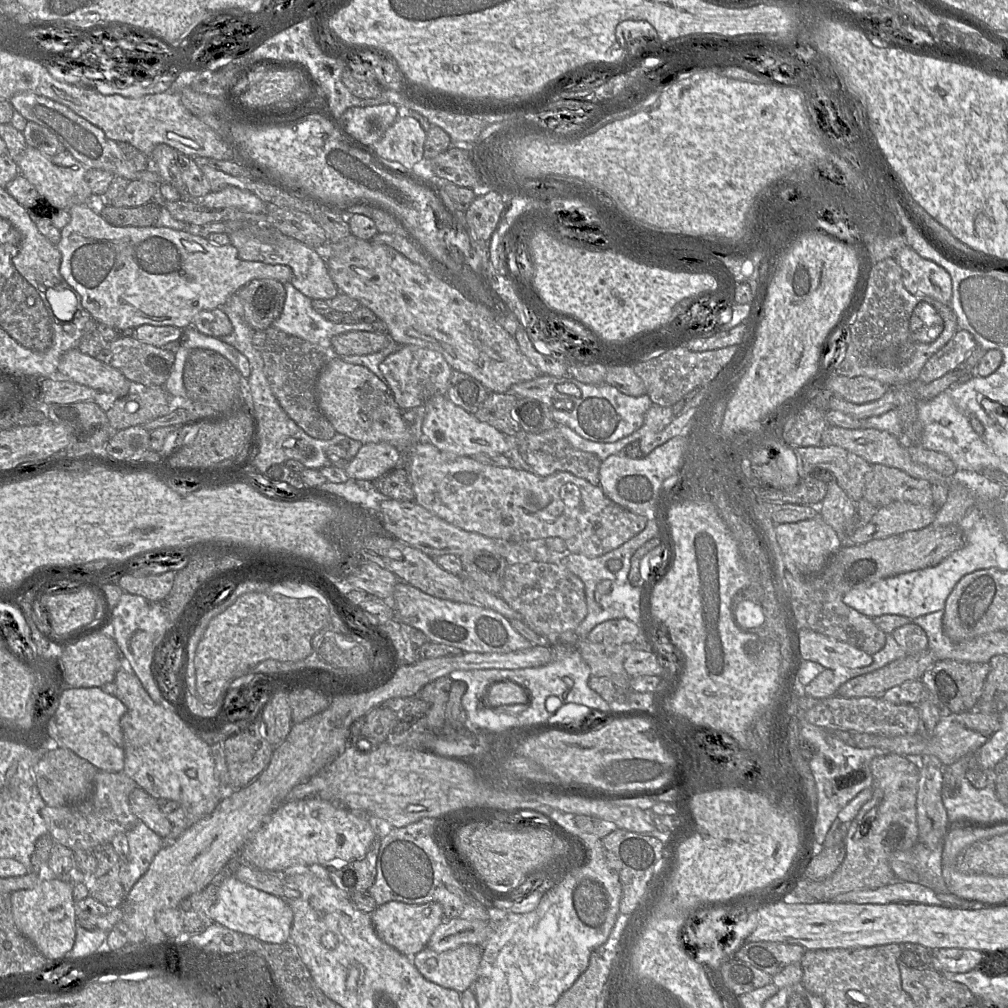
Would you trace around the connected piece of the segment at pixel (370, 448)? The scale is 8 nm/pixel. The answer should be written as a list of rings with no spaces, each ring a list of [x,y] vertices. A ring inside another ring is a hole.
[[[386,443],[363,444],[345,471],[351,479],[376,479],[404,465],[404,455]]]

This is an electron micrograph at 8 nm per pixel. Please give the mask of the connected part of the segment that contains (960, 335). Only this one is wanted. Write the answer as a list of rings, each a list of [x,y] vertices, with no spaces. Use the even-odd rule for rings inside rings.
[[[958,329],[954,336],[921,369],[918,381],[928,384],[955,369],[976,348],[977,343],[966,330]]]

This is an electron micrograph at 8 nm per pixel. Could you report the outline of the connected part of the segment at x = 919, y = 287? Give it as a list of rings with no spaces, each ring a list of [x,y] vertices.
[[[904,246],[895,260],[902,270],[902,281],[912,295],[925,295],[945,305],[952,298],[952,280],[946,270],[919,256],[911,247]]]

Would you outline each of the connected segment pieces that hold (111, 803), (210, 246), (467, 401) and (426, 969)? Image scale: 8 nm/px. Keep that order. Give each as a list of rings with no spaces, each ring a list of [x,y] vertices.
[[[97,771],[94,789],[89,798],[75,805],[45,806],[41,810],[49,835],[61,845],[74,850],[93,850],[100,843],[111,843],[118,833],[127,833],[137,823],[129,804],[129,794],[138,785],[124,772]]]
[[[80,204],[69,210],[70,222],[61,229],[61,239],[57,249],[61,253],[60,274],[64,280],[81,296],[82,306],[91,314],[98,323],[104,323],[117,331],[127,328],[137,328],[141,325],[175,326],[180,329],[192,325],[194,317],[205,310],[212,310],[223,305],[227,299],[239,289],[253,280],[274,279],[282,284],[290,282],[293,277],[292,269],[285,265],[270,265],[262,262],[245,261],[238,257],[237,249],[231,245],[217,246],[207,238],[195,236],[187,231],[177,231],[167,227],[115,227],[107,223],[91,204]]]
[[[452,370],[447,397],[452,403],[475,414],[490,391],[472,376]]]
[[[467,944],[442,953],[426,946],[412,962],[428,981],[462,993],[477,979],[481,959],[482,947]]]

